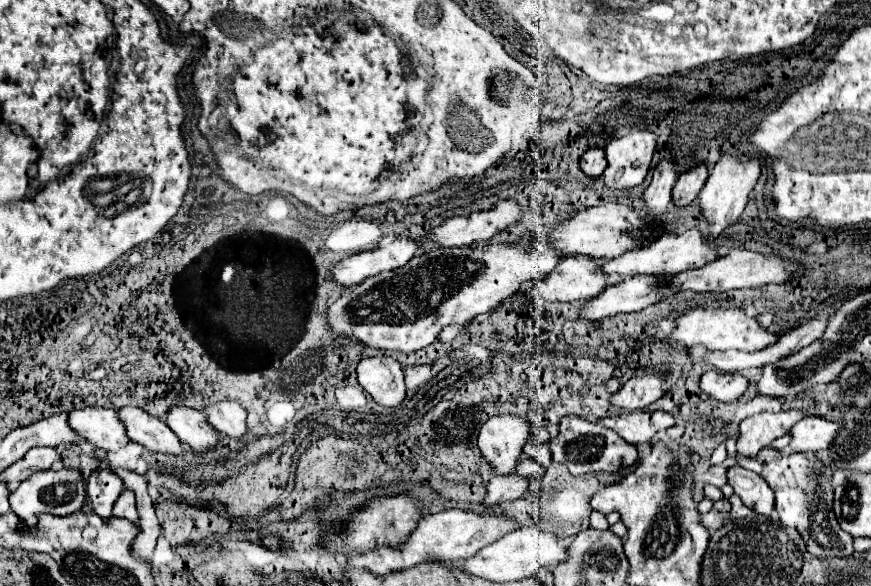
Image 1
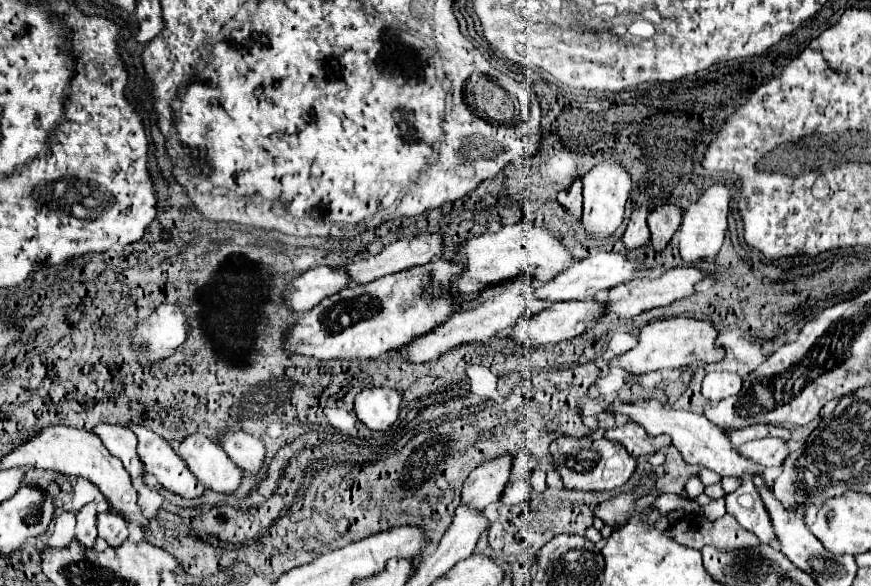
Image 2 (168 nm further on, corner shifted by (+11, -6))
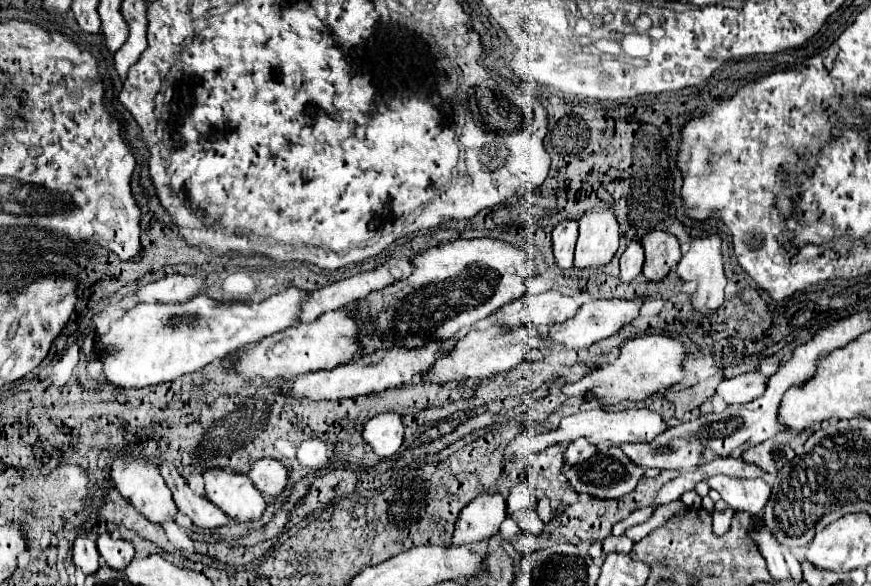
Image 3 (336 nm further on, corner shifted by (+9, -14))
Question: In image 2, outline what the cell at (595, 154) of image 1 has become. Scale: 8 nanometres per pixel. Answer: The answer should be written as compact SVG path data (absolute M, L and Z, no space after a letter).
M577 180L573 186L557 194L557 202L567 210L573 220L581 220L581 190L581 180Z

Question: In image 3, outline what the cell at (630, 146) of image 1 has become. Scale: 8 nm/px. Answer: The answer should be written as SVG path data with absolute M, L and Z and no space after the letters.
M603 204L587 210L579 220L575 268L603 266L619 248L619 222L613 208Z

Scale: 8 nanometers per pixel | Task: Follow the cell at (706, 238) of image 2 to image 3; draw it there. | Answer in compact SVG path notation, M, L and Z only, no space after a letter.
M709 234L709 236L693 236L689 250L681 256L677 264L677 274L683 280L697 280L697 290L693 294L693 304L695 310L701 314L711 314L715 312L721 302L723 302L723 292L727 286L725 270L723 270L723 260L721 260L721 236L719 234Z

